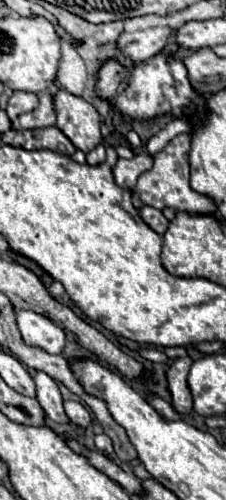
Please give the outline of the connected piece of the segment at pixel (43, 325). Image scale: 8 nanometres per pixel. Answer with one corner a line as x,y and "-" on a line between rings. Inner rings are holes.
18,311
18,327
28,345
42,347
48,353
60,353
64,349
66,333
46,315
36,311

